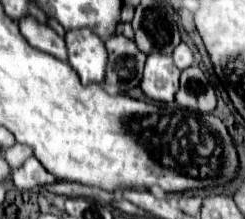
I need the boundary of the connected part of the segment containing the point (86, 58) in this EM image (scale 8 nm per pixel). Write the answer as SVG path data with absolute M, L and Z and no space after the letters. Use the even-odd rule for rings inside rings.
M73 29L65 35L69 65L77 71L83 85L101 83L105 79L107 49L91 29Z

